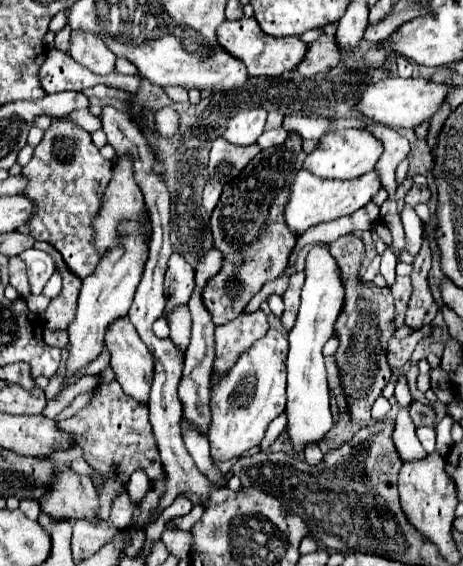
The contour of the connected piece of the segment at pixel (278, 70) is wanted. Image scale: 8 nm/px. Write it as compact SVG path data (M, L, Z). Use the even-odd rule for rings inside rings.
M242 18L236 22L228 22L228 20L222 22L216 30L216 38L228 54L232 54L240 62L244 62L250 76L280 76L282 72L296 68L308 48L298 36L272 38L272 36L264 34L254 18Z

